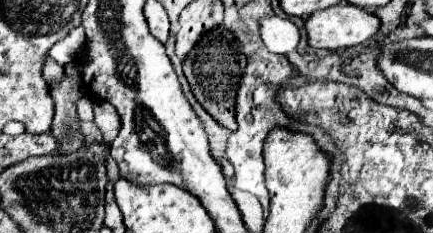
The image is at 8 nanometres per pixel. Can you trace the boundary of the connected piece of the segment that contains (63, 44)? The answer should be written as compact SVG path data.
M75 27L63 41L55 43L53 49L51 49L51 57L63 67L71 61L75 61L83 49L83 43L85 43L85 33L83 33L83 27Z

